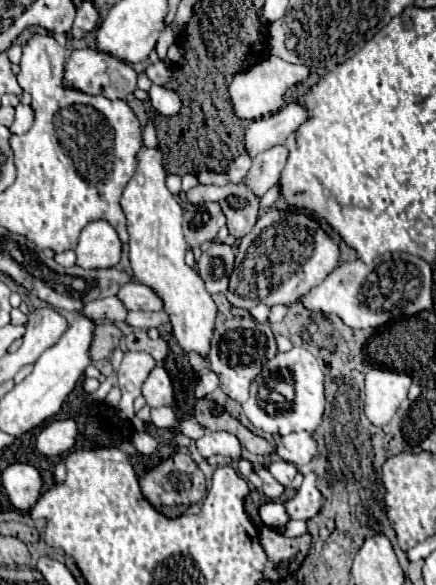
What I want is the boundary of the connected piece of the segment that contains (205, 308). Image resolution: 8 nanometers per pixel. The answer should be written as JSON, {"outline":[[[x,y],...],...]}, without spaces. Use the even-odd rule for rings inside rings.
{"outline":[[[141,148],[139,166],[131,182],[121,196],[121,208],[127,218],[129,230],[129,258],[135,274],[135,282],[149,286],[161,300],[163,312],[169,316],[173,336],[185,354],[197,352],[207,360],[213,326],[217,318],[217,306],[211,294],[205,290],[199,274],[185,264],[185,252],[189,250],[181,222],[183,210],[175,196],[165,186],[167,172],[163,170],[163,154],[159,148]]]}

